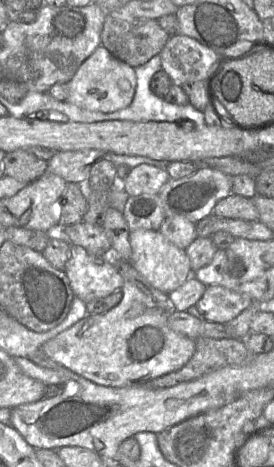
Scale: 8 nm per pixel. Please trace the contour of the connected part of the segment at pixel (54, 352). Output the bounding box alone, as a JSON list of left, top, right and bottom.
[41,280,196,387]

